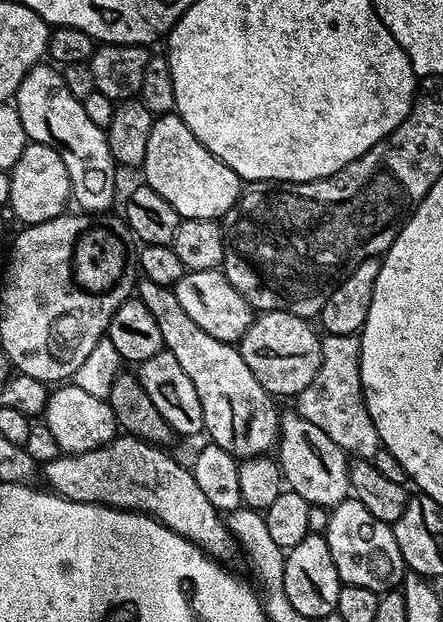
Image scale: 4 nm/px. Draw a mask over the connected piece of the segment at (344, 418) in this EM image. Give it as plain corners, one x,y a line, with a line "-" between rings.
331,333
321,337
319,371
315,371
315,379
307,383
304,391
297,394
295,404
296,412
307,423
315,423
350,458
371,459
383,448
379,431
375,431
375,423
371,423
367,411
365,388
361,386
360,336

